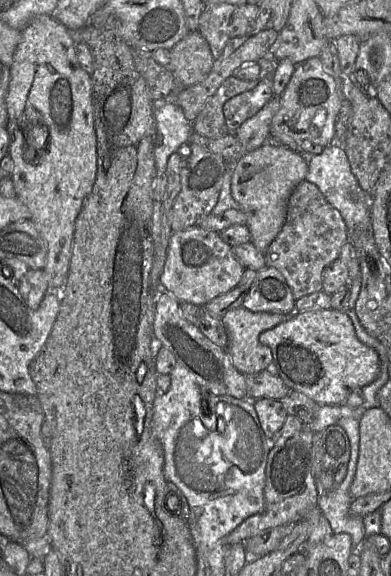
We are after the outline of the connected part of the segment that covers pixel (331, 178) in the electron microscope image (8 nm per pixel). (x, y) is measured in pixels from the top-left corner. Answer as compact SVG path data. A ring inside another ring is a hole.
M333 143L324 147L322 153L313 155L308 163L305 181L314 183L325 199L341 213L348 230L349 242L350 240L353 241L353 232L355 230L372 231L369 202L363 201L368 195L360 189L342 145Z

